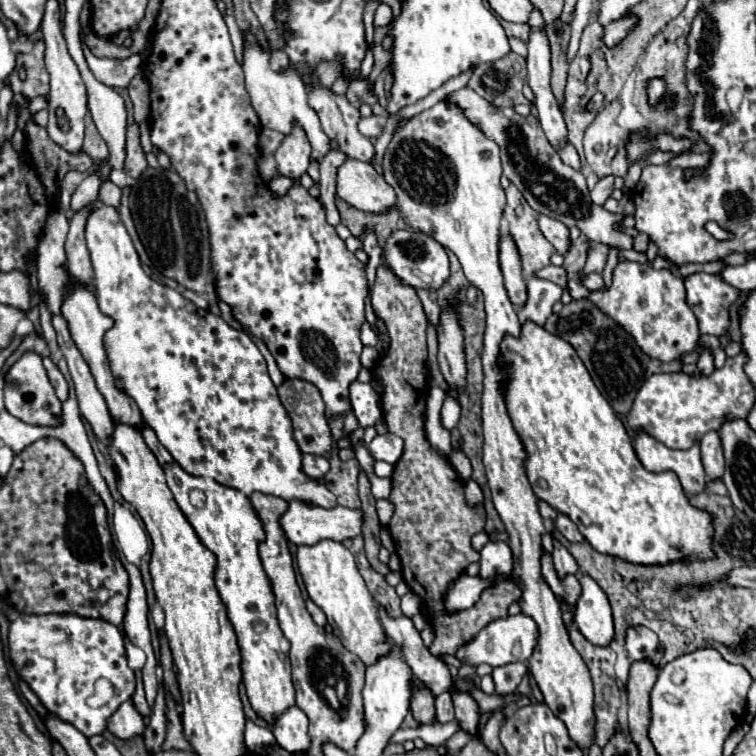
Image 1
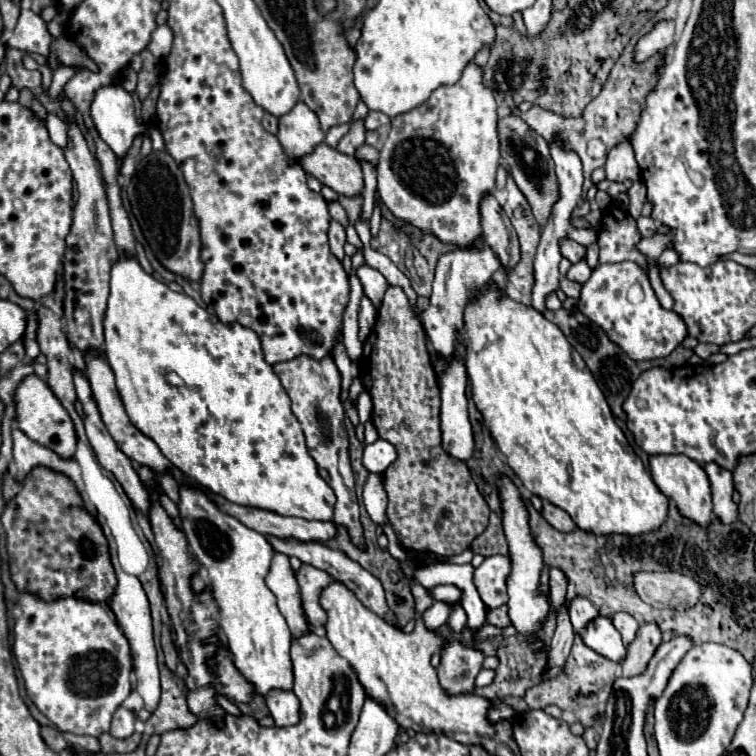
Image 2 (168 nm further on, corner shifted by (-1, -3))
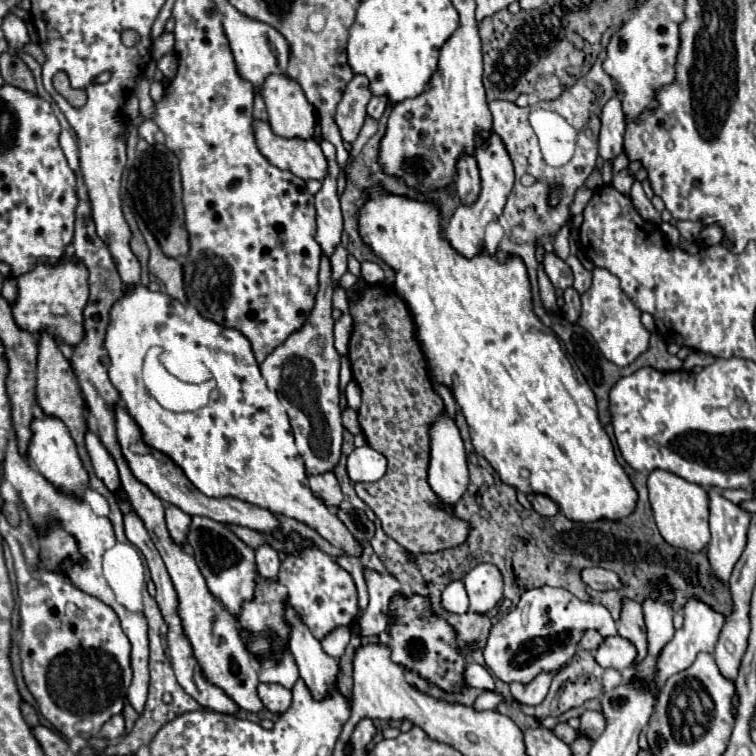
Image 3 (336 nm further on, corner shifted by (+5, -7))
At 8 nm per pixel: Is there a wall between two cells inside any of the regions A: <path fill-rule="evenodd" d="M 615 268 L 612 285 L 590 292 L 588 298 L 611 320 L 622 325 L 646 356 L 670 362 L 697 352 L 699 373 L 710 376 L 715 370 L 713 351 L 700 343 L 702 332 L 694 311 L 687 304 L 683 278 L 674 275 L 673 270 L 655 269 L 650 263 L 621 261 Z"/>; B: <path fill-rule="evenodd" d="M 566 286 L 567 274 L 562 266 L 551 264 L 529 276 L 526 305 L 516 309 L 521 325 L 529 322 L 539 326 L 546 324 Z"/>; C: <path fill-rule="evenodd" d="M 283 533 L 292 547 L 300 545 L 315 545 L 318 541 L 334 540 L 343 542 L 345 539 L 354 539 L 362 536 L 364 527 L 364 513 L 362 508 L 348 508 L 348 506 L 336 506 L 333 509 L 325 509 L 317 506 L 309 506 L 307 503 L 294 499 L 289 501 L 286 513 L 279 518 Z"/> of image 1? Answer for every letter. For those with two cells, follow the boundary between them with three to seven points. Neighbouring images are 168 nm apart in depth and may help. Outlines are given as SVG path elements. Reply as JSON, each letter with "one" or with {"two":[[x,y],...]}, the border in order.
{"A":"one","B":{"two":[[533,276],[551,280],[564,288]]},"C":"one"}

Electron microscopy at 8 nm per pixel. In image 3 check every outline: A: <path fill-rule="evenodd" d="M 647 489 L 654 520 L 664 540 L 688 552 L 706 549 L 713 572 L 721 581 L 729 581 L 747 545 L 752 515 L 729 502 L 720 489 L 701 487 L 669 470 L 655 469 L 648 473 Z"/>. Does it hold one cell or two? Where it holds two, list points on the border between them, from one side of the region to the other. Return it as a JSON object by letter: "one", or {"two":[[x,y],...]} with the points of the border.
{"A":{"two":[[707,488],[707,519],[710,537],[706,548]]}}

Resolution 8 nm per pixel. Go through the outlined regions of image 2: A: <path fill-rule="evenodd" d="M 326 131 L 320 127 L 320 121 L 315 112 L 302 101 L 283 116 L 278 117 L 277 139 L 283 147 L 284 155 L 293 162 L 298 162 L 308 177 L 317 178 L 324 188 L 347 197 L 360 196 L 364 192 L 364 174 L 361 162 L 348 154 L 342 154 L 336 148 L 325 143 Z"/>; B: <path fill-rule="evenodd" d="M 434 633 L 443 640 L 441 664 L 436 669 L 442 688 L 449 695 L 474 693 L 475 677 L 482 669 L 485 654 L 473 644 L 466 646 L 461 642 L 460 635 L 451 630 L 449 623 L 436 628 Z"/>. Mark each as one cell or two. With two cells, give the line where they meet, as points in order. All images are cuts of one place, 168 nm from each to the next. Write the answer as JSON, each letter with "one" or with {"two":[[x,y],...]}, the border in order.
{"A":{"two":[[324,141],[320,141],[312,151],[296,161]]},"B":"one"}

